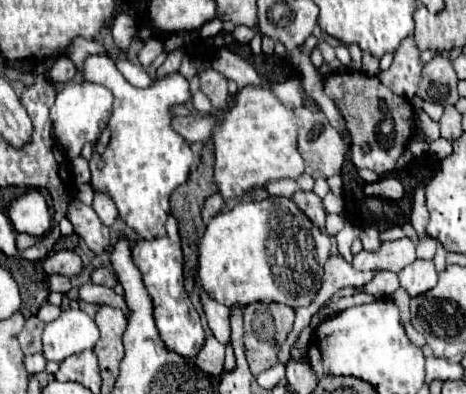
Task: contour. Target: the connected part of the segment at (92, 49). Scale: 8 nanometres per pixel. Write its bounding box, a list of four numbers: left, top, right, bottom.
[66,37,106,71]

